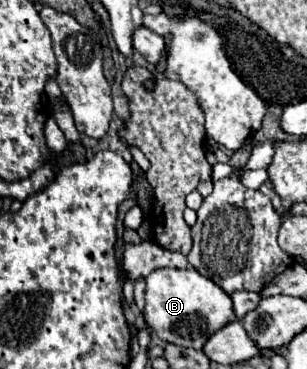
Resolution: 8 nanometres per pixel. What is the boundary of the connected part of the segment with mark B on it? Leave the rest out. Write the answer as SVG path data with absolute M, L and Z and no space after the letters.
M194 267L152 271L146 277L144 299L146 305L142 309L142 315L146 327L152 329L152 333L160 339L182 347L202 349L212 333L236 319L232 313L230 295L226 295L214 281L202 277Z

